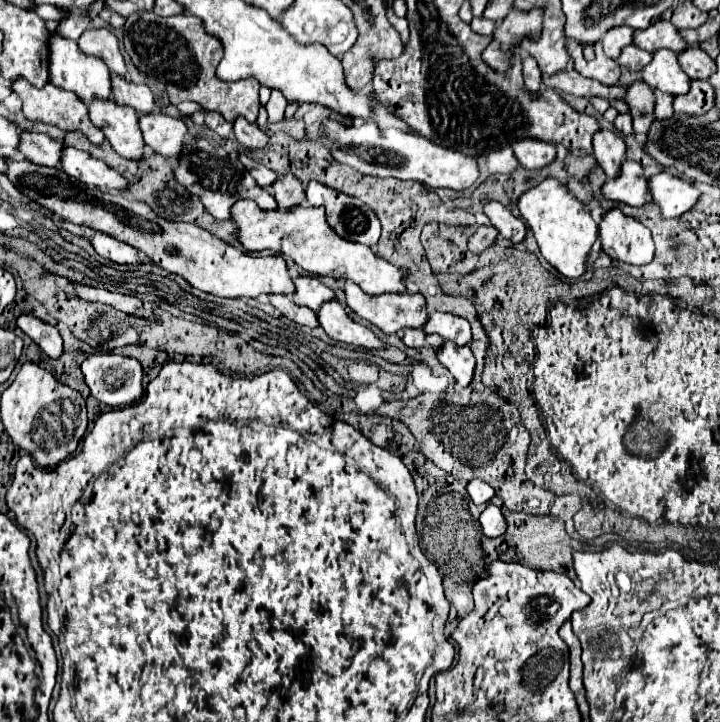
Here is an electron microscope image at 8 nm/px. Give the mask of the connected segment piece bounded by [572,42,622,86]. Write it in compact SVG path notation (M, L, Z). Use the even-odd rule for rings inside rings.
M600 42L594 46L594 52L596 52L596 58L588 62L588 60L584 58L584 54L582 54L582 48L576 48L576 50L572 52L576 70L578 70L582 76L592 78L592 80L598 80L598 82L602 82L602 84L606 84L606 86L618 84L620 74L622 74L618 62L610 60L610 58L604 54Z

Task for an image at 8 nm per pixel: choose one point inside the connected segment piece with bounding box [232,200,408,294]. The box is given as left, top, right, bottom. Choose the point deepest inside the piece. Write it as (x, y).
(303, 234)

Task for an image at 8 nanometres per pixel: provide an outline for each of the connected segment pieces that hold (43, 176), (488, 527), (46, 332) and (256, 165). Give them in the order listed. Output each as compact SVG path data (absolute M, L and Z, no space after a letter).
M6 160L6 176L16 188L34 200L36 204L52 210L60 218L74 222L78 226L88 226L92 230L110 234L120 242L142 250L160 268L180 274L194 288L222 296L222 298L258 298L260 294L294 294L294 282L288 274L286 262L280 256L252 256L238 250L232 244L212 236L208 230L196 224L170 222L154 214L150 206L138 200L128 200L120 192L108 194L100 190L90 190L82 182L70 178L58 168L46 168L32 164L30 160Z
M488 504L488 508L480 514L480 524L482 524L482 532L488 536L488 538L498 538L506 532L508 524L506 524L506 518L502 514L502 510L494 504Z
M24 314L16 320L18 328L30 336L38 346L40 350L50 356L50 358L60 358L64 354L64 342L62 342L62 336L60 332L52 326L52 324L46 324L42 320L38 320L36 316L30 316L30 314Z
M242 154L240 156L240 162L250 170L250 174L254 176L254 180L262 186L262 188L268 188L270 184L274 184L276 182L276 172L274 170L270 170L270 168L266 168L266 166L262 166L260 162L256 162L256 160L252 160L252 158L248 158L246 154Z

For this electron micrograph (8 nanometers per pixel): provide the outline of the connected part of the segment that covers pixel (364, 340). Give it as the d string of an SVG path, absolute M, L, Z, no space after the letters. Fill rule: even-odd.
M336 300L326 302L320 308L318 320L320 320L320 326L326 330L326 334L336 342L354 344L354 346L360 346L366 350L384 350L386 348L386 344L380 338L376 338L368 326L354 322L346 314L344 306L338 304Z

